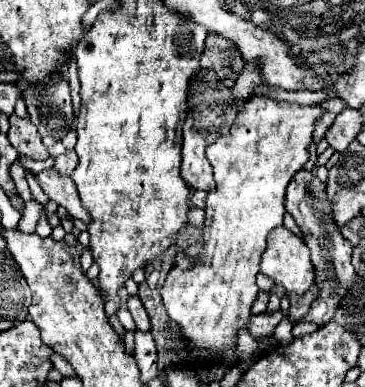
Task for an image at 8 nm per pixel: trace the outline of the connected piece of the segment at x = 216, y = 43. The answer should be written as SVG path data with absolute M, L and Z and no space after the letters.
M208 34L206 48L202 54L202 70L214 70L218 82L230 88L244 70L244 60L240 52L236 52L236 48L228 44L228 40L216 34Z

